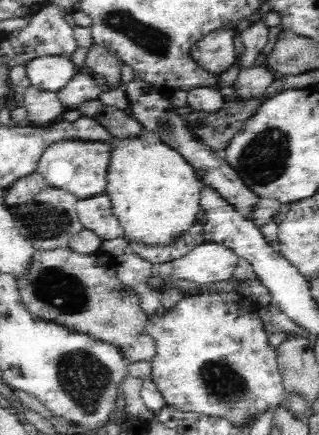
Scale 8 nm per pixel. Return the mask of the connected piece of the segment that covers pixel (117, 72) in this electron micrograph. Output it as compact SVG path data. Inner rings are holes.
M93 43L89 48L84 63L85 70L90 71L93 75L98 74L105 78L107 85L109 85L108 91L113 91L113 89L125 91L125 86L121 86L122 63L106 48Z

